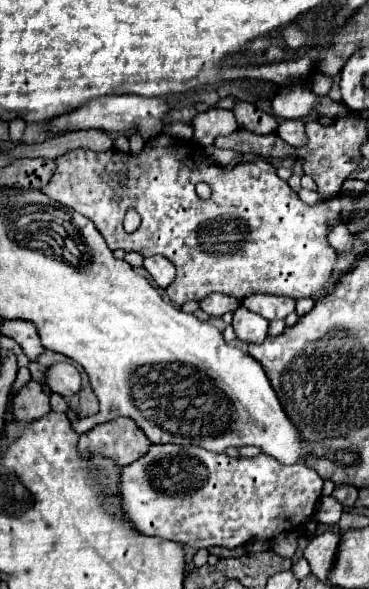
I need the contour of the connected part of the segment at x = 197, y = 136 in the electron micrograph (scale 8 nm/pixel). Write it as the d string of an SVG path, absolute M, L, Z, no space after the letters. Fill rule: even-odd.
M212 108L208 112L198 114L192 120L192 126L194 126L194 140L200 146L210 146L216 136L228 136L238 128L234 114L230 110L220 108Z

